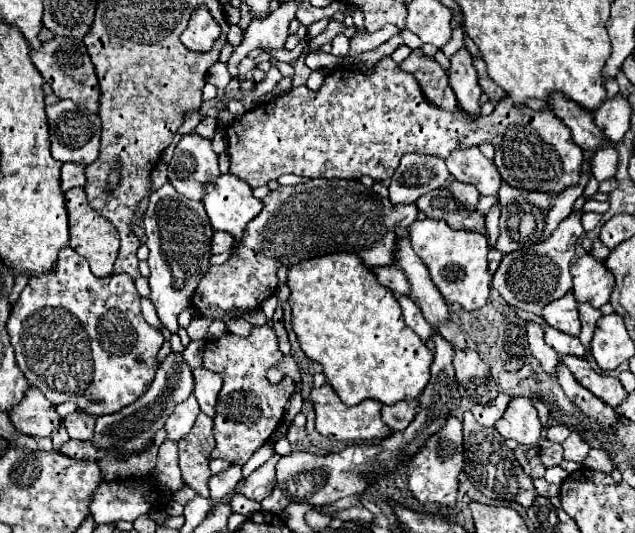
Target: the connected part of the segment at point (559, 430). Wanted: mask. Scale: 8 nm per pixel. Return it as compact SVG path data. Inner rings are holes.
M557 424L557 426L549 426L549 428L547 428L545 438L551 440L551 442L563 442L565 436L569 436L569 434L571 434L569 428L565 428L563 424Z

